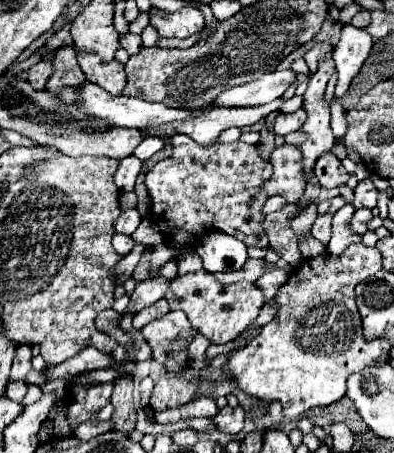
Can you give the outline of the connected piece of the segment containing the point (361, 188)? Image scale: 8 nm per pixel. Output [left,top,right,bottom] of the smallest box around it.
[353,178,377,208]

